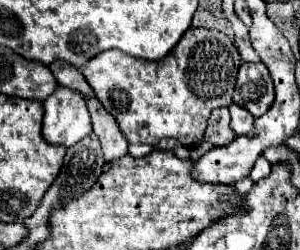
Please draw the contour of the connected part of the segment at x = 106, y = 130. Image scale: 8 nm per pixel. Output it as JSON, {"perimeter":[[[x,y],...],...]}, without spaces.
{"perimeter":[[[82,95],[82,97],[84,97],[86,107],[92,115],[94,133],[100,139],[104,159],[112,161],[112,159],[124,157],[128,153],[128,141],[122,137],[122,131],[118,129],[118,123],[114,121],[114,117],[110,117],[110,113],[106,113],[106,109],[102,109],[102,103],[94,95],[92,97]]]}

